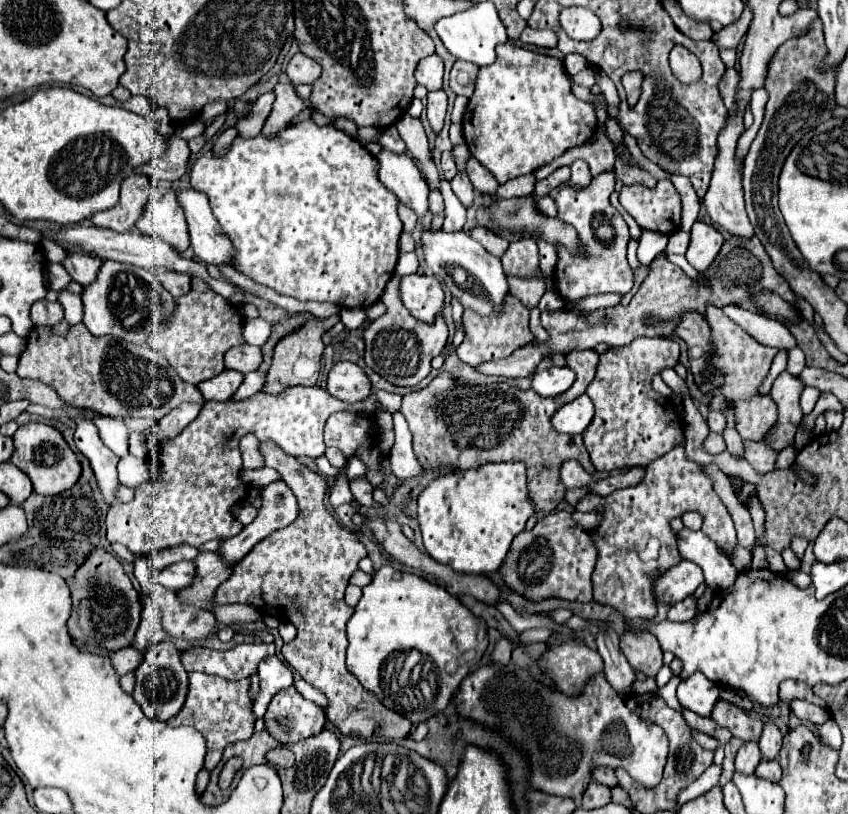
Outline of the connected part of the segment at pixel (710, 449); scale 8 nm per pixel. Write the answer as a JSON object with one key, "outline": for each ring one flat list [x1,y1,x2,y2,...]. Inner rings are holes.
{"outline":[[709,433,709,437,705,439,705,451,707,451,707,453,723,453,723,451,725,451,723,435]]}

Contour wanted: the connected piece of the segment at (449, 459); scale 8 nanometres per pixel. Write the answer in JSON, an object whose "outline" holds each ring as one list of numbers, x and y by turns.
{"outline":[[593,349,571,351,565,355,566,365,577,373,575,385,557,395,541,397,535,391,509,389,507,383,493,383,483,387,461,387,449,373,435,377,429,387,403,397,401,413,413,433,413,449,423,467,447,465,449,469,471,469,477,463,489,461,523,461,527,465,529,495,537,511,555,511,565,499,565,485,559,479,559,469,567,459,579,461,587,473,595,467,587,455,583,439,561,435,551,425,551,415,583,395,595,375,599,355]]}

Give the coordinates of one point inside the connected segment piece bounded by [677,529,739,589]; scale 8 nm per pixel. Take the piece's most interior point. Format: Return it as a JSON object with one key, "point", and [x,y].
{"point":[719,572]}

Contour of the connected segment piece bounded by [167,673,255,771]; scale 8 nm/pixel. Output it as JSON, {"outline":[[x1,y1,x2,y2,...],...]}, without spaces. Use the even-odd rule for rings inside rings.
{"outline":[[189,673,189,691,187,691,185,705,167,723,171,727,191,725,203,733,203,737,207,741,207,759,205,759,207,771,213,771,219,765,223,749,229,743,245,741,253,735,255,715,253,715,253,699,249,695,249,683,251,683,249,679,229,681,229,679,223,679,217,675]]}

